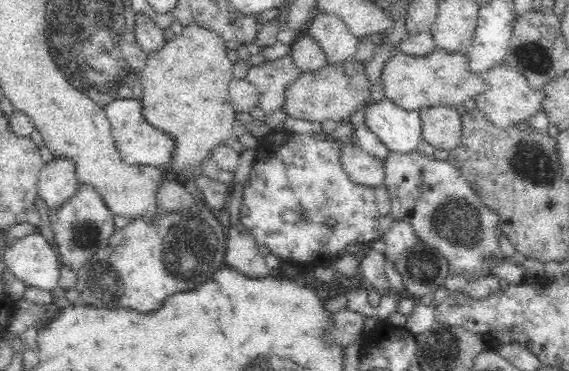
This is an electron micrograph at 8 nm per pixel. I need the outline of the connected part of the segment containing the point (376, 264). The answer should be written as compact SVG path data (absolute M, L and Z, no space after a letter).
M370 243L359 244L361 244L361 249L358 251L360 259L359 279L370 285L380 295L388 295L392 290L385 274L385 257L380 252L372 249Z

